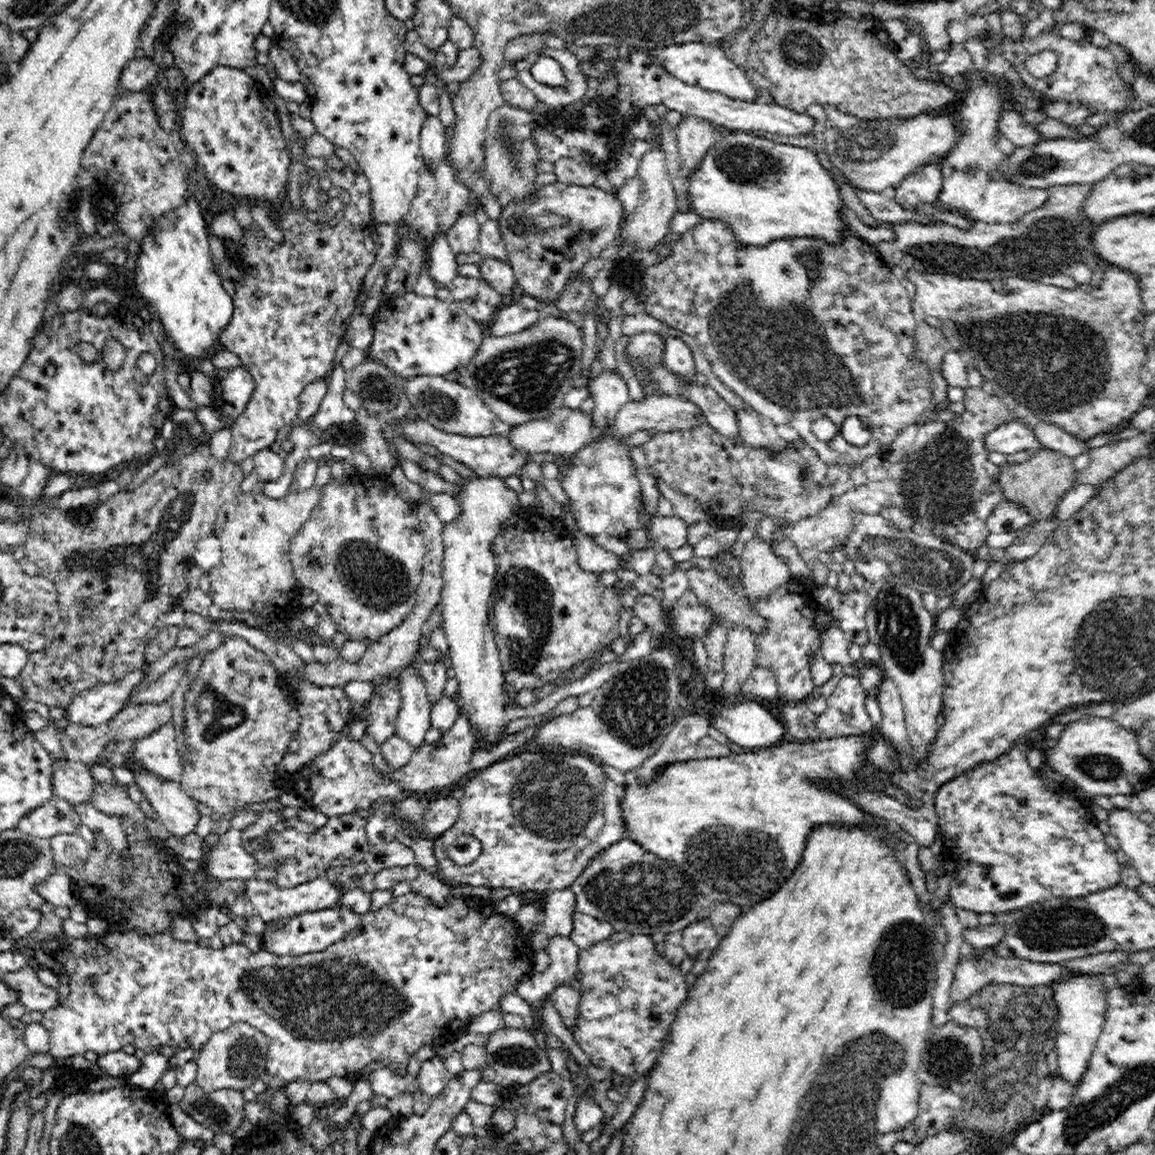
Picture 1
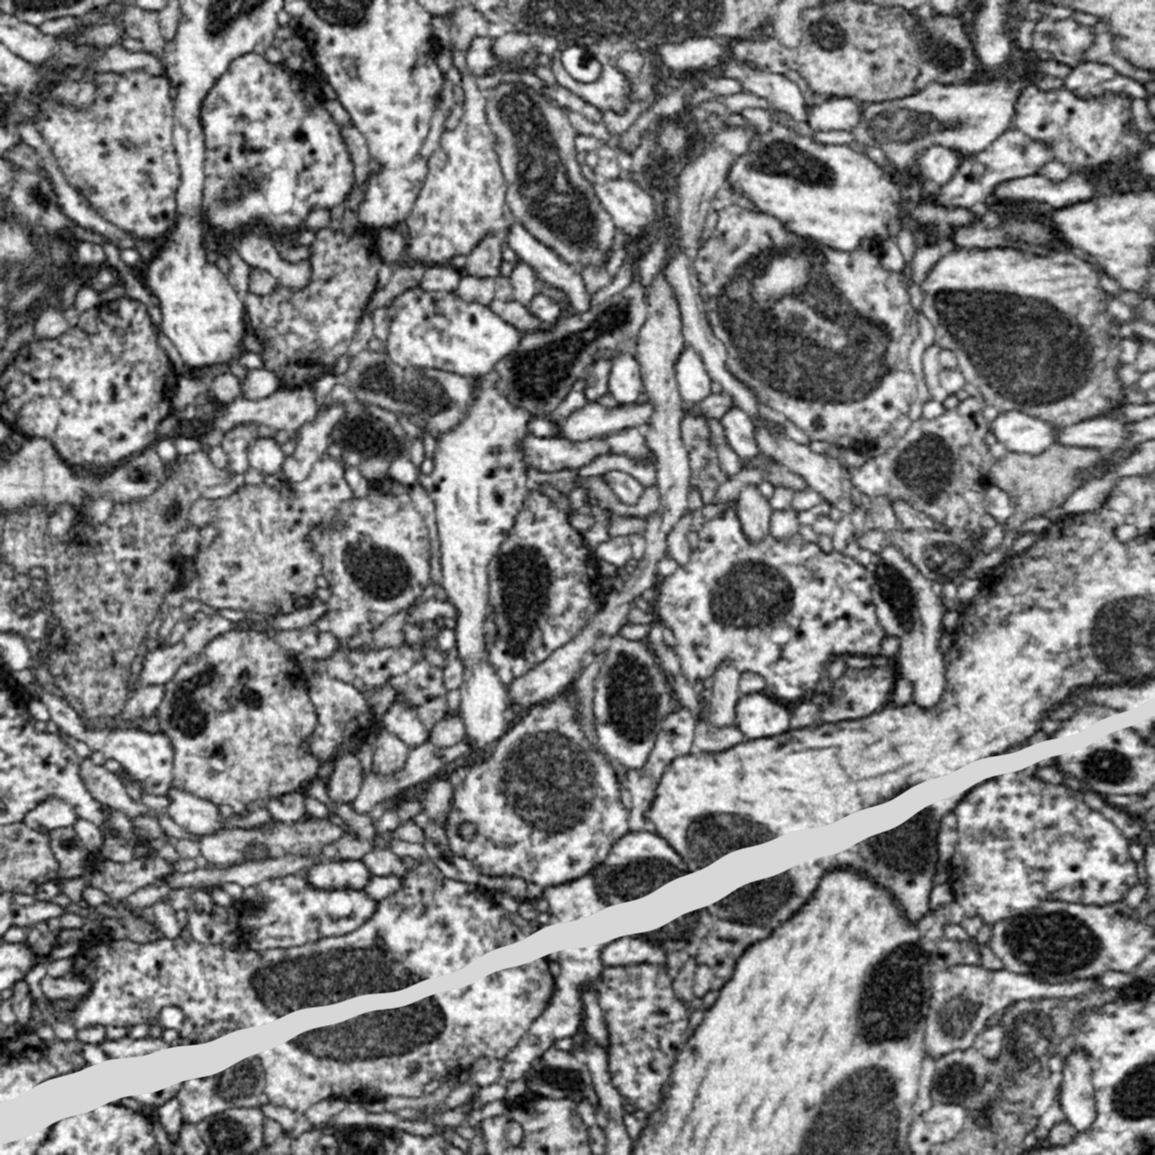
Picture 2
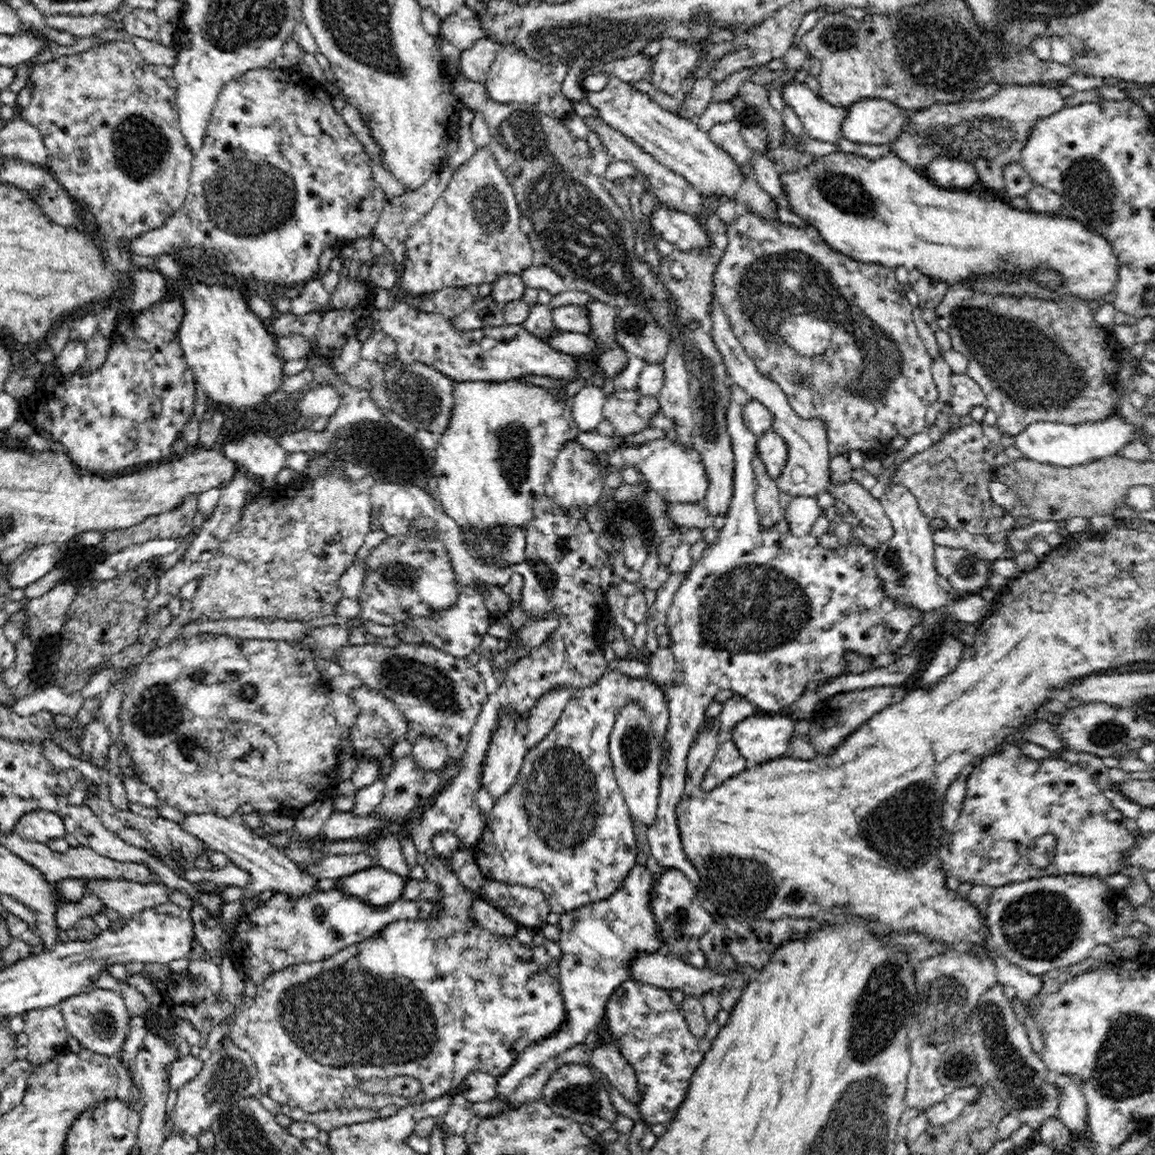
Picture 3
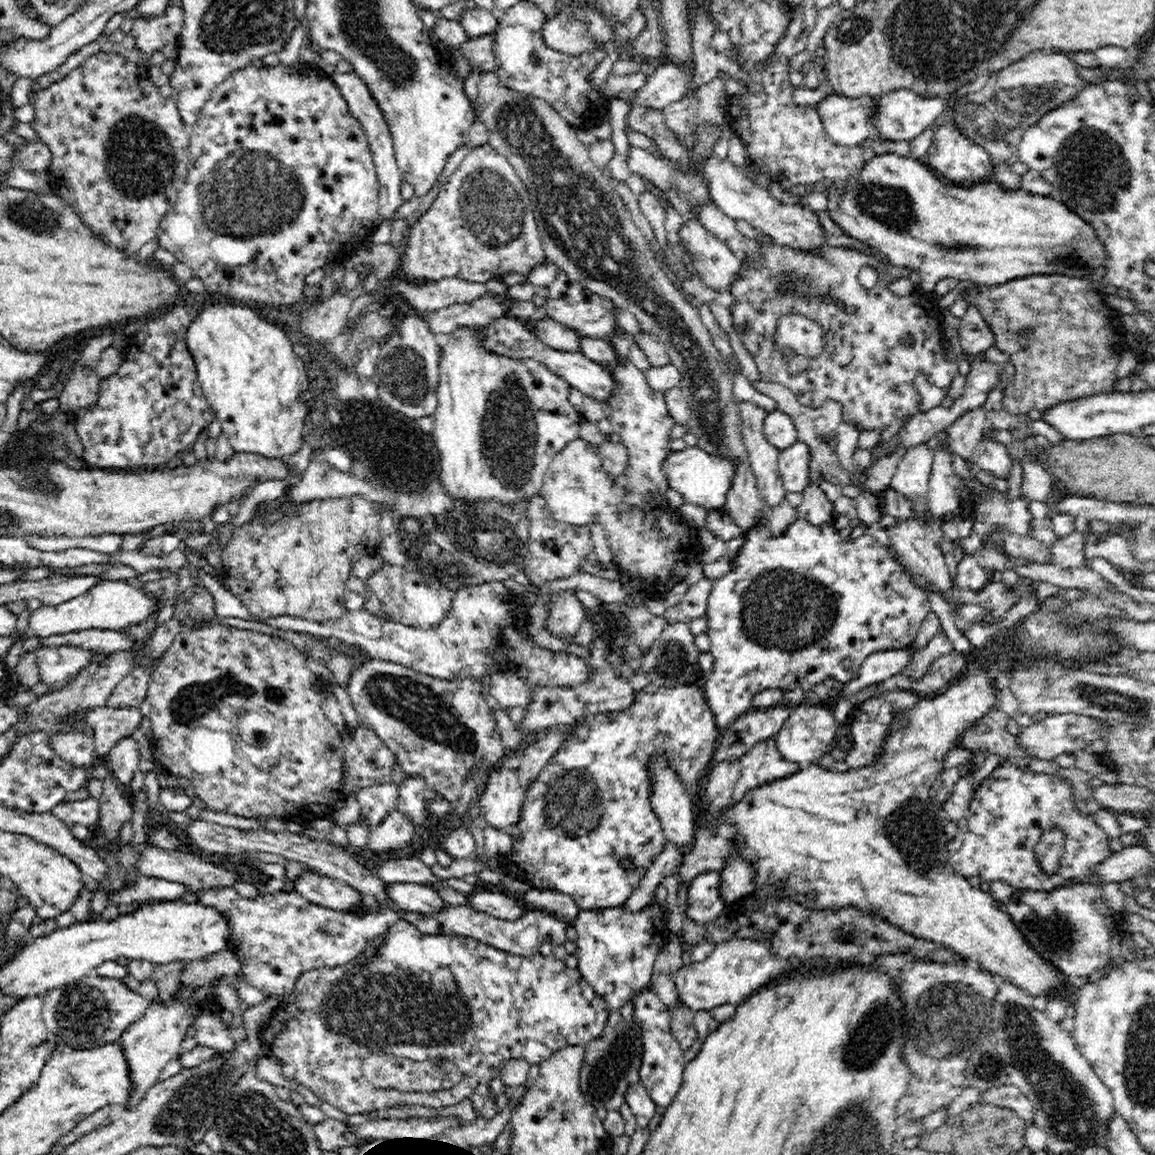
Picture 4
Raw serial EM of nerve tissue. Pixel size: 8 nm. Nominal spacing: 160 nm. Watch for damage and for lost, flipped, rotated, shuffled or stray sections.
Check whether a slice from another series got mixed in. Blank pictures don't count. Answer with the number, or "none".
none

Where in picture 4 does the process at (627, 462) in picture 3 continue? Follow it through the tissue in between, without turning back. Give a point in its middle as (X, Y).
(703, 480)

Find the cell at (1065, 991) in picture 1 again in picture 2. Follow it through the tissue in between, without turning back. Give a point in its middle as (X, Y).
(1078, 1099)

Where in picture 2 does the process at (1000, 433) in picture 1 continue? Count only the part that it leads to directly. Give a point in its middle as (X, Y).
(1018, 432)

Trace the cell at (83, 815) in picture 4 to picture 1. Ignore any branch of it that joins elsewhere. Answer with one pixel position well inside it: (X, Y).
(59, 817)

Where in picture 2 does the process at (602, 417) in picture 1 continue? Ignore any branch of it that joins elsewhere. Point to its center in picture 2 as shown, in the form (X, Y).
(625, 381)

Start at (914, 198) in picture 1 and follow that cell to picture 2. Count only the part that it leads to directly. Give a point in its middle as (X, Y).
(939, 165)

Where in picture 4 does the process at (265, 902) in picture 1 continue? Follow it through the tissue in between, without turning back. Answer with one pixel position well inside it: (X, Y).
(412, 898)

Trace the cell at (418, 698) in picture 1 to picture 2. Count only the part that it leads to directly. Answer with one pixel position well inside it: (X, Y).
(407, 726)

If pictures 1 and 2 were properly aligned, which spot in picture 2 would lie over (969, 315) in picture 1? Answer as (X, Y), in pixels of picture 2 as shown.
(955, 301)

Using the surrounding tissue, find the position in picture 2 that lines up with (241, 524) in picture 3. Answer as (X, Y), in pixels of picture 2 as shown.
(243, 520)

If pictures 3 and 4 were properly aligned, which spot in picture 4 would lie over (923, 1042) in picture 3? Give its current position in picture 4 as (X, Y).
(933, 1043)

